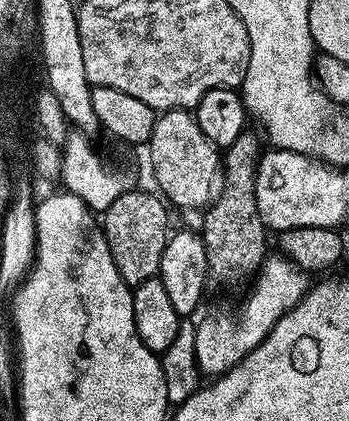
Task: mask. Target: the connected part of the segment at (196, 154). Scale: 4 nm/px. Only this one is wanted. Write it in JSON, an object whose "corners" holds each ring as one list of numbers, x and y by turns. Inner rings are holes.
{"corners":[[167,110,159,113,154,122,148,149,150,166,154,169,155,180,158,181,157,189,171,207,179,206,182,210,202,212,218,197,222,184,223,155,219,147,214,146,208,136,204,136,191,111]]}

